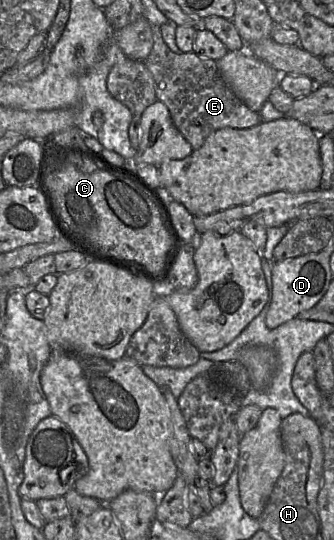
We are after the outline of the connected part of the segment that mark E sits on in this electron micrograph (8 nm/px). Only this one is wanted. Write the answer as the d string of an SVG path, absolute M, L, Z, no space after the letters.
M150 24L153 47L144 64L153 76L157 100L167 106L174 125L193 150L200 148L215 130L225 127L245 129L262 122L259 113L249 109L226 85L216 61L195 52L172 52L162 38L160 26Z

